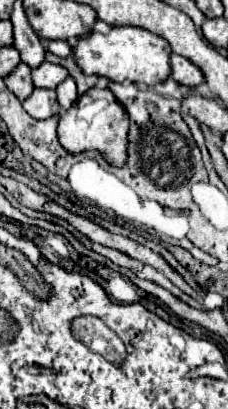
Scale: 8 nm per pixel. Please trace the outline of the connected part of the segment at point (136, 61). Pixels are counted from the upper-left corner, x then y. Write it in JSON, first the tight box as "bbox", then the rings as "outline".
{"bbox":[72,25,170,85],"outline":[[[116,25],[110,33],[90,33],[88,37],[78,37],[76,45],[72,45],[72,55],[76,65],[84,75],[102,75],[114,83],[132,81],[132,83],[146,83],[156,85],[168,77],[168,55],[170,55],[168,41],[132,25]]]}

